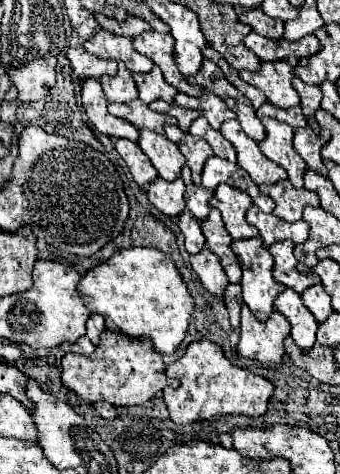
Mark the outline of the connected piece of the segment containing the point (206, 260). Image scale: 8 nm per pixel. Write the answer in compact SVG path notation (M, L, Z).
M202 249L200 253L190 257L190 263L192 263L194 273L200 277L204 289L208 289L212 295L222 297L222 293L228 285L228 277L220 265L220 259L212 251Z

